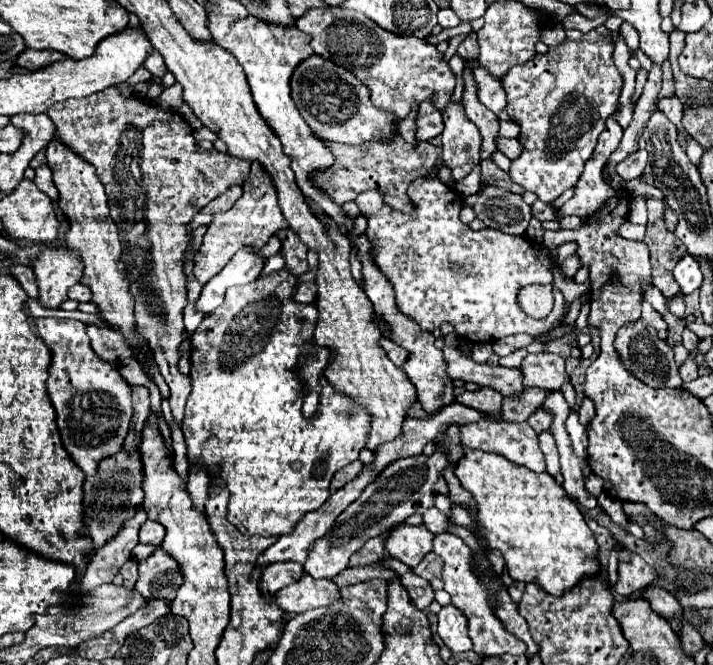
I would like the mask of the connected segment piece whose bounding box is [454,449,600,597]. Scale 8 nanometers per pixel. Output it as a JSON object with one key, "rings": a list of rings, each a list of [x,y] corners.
{"rings":[[[466,449],[466,455],[458,461],[458,467],[454,473],[460,479],[462,487],[470,491],[472,497],[476,499],[478,521],[480,521],[484,539],[490,545],[490,549],[502,551],[508,565],[508,573],[514,581],[522,581],[522,583],[536,581],[546,593],[558,597],[570,591],[572,587],[576,587],[584,577],[598,575],[600,571],[598,543],[590,527],[586,525],[584,515],[576,507],[576,503],[564,493],[564,489],[554,481],[550,473],[534,473],[494,453],[482,453],[482,451],[470,451],[470,449]]]}

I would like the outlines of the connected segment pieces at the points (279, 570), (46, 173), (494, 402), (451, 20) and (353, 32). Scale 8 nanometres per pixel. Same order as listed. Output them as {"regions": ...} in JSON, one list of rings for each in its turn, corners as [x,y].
{"regions":[[[[282,561],[282,563],[268,565],[262,573],[260,589],[266,597],[270,597],[272,589],[282,589],[282,587],[298,581],[298,577],[302,577],[302,573],[304,573],[304,565],[294,565],[294,561]]],[[[42,165],[42,167],[36,169],[34,183],[36,183],[36,187],[38,187],[42,193],[46,193],[52,201],[58,199],[58,189],[56,189],[56,185],[54,185],[54,181],[52,181],[52,173],[50,173],[48,165]]],[[[482,387],[480,391],[474,391],[474,393],[464,391],[460,397],[456,397],[456,401],[460,405],[478,409],[480,413],[486,413],[486,419],[502,421],[502,417],[498,417],[498,409],[502,407],[502,395],[490,387]]],[[[440,9],[438,11],[438,25],[442,27],[442,29],[446,29],[446,27],[456,27],[460,23],[460,19],[456,17],[456,13],[452,11],[452,9]]],[[[344,7],[308,9],[300,19],[296,19],[296,27],[312,37],[310,45],[316,55],[336,61],[368,85],[372,103],[394,113],[396,121],[402,121],[410,113],[414,101],[422,103],[424,99],[432,99],[434,105],[444,111],[452,97],[456,83],[454,73],[448,63],[442,61],[442,53],[418,37],[388,33],[374,25],[374,21],[370,21],[364,13]]]]}

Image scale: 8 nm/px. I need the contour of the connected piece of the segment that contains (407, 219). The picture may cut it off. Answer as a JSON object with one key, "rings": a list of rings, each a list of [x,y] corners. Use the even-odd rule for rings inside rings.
{"rings":[[[418,177],[410,183],[408,187],[408,197],[414,205],[410,213],[402,213],[396,209],[390,209],[384,205],[382,195],[378,191],[366,191],[356,197],[356,205],[360,213],[368,217],[368,229],[366,235],[372,243],[372,255],[380,271],[390,279],[396,291],[396,303],[398,309],[414,319],[424,331],[434,331],[440,327],[444,321],[448,321],[454,331],[472,341],[496,341],[508,335],[516,333],[528,333],[528,335],[542,335],[558,325],[562,325],[568,307],[566,299],[560,293],[558,287],[554,287],[554,269],[558,267],[550,257],[538,259],[532,243],[526,237],[514,237],[506,235],[496,229],[480,229],[472,231],[468,225],[460,221],[460,197],[456,191],[452,191],[448,185],[444,185],[440,179],[428,179],[428,177]],[[526,285],[552,285],[554,287],[554,309],[546,319],[532,319],[528,317],[520,305],[518,305],[518,291]]]}

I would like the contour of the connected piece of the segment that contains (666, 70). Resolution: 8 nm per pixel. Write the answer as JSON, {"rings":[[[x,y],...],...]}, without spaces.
{"rings":[[[666,63],[666,65],[662,67],[662,73],[664,73],[664,85],[662,85],[660,95],[662,95],[662,97],[674,95],[674,81],[672,81],[672,69],[670,69],[670,63]]]}

